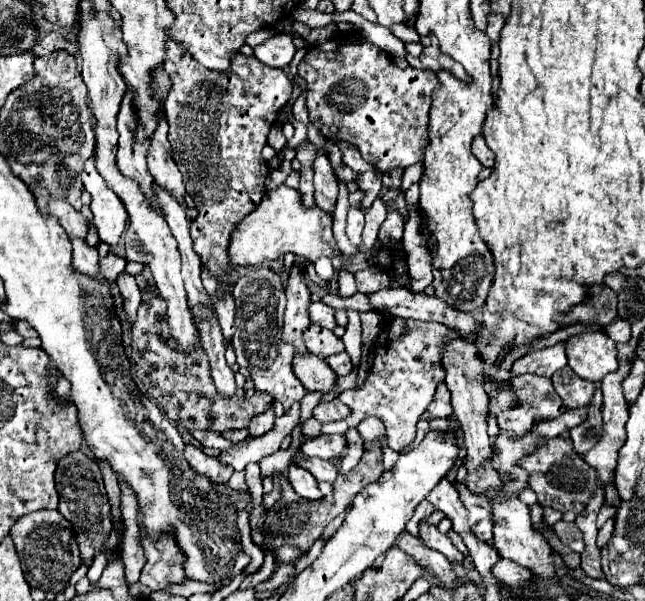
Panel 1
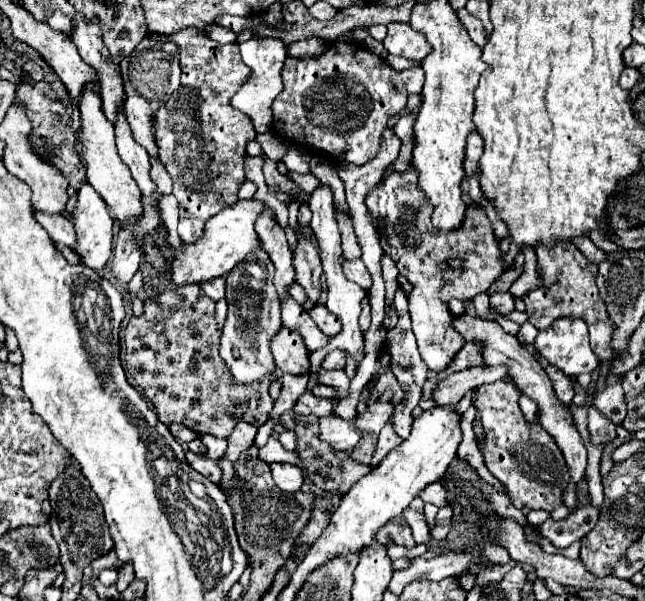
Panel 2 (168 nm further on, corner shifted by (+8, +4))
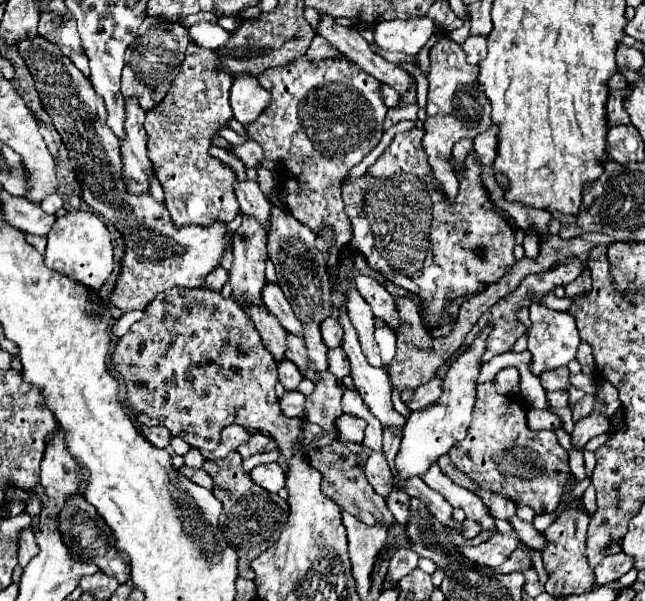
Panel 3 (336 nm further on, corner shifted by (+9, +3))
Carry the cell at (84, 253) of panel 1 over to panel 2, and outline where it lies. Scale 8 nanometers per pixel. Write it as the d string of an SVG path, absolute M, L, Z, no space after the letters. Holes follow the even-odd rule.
M35 210L33 216L47 230L47 234L53 242L63 242L69 248L75 246L75 242L77 242L75 240L75 230L73 230L73 224L65 216L49 216L49 214L37 212L37 210Z

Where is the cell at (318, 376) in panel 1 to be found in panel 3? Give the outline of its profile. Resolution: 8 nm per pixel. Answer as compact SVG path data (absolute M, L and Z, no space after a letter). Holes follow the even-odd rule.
M250 309L250 317L252 317L256 329L260 331L264 347L274 355L276 361L282 361L284 353L286 353L288 331L266 309Z

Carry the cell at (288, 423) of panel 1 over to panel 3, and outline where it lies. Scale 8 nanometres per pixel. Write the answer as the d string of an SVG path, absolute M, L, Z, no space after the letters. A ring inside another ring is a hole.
M284 359L284 361L280 361L280 365L278 365L278 379L280 379L280 383L284 385L284 389L296 391L296 387L302 383L304 377L302 377L300 371L296 369L296 365L292 365L292 361Z

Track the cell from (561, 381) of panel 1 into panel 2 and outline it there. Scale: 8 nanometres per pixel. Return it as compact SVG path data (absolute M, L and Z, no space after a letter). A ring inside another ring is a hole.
M547 366L547 374L549 374L549 380L553 382L557 398L563 404L571 404L571 400L573 400L573 382L569 380L569 376L565 376L561 370L557 370L553 366Z

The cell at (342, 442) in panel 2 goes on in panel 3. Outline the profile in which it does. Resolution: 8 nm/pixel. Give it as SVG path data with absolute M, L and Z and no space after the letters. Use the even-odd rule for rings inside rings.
M346 413L340 415L336 419L336 441L342 445L348 443L362 443L364 441L364 429L366 429L366 421L360 417L348 417Z

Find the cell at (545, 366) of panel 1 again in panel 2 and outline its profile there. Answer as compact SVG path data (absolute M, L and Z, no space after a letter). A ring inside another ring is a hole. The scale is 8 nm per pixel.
M475 366L463 372L455 372L443 380L439 380L437 388L433 390L435 404L457 404L467 390L477 388L481 384L489 384L501 380L507 374L505 366Z

